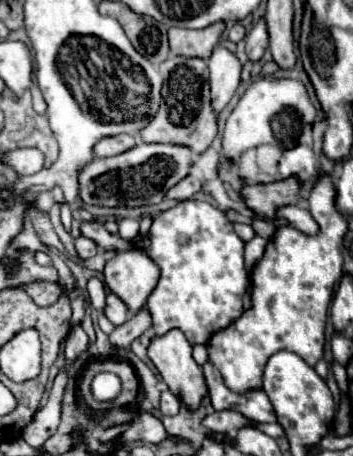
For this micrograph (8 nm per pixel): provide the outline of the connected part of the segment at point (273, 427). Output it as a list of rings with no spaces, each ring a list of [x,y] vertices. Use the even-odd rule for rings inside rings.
[[[251,422],[251,426],[253,428],[259,428],[261,432],[265,432],[267,436],[271,436],[271,438],[279,438],[279,436],[285,436],[285,432],[283,432],[283,428],[275,422],[275,424],[253,424]]]

